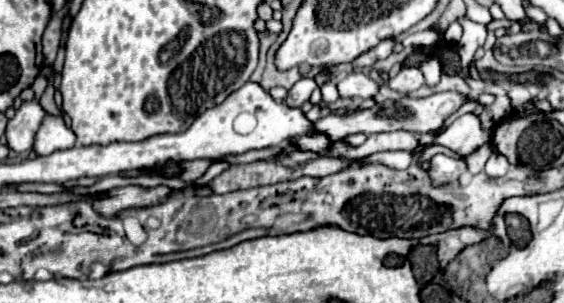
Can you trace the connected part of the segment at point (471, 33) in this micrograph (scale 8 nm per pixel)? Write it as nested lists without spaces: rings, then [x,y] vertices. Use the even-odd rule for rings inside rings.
[[[464,21],[460,23],[463,28],[463,35],[458,42],[458,55],[460,57],[461,63],[461,77],[468,83],[471,87],[475,79],[469,75],[469,65],[474,57],[474,53],[484,45],[486,41],[486,35],[488,35],[488,29],[484,25],[478,25],[474,21]]]

